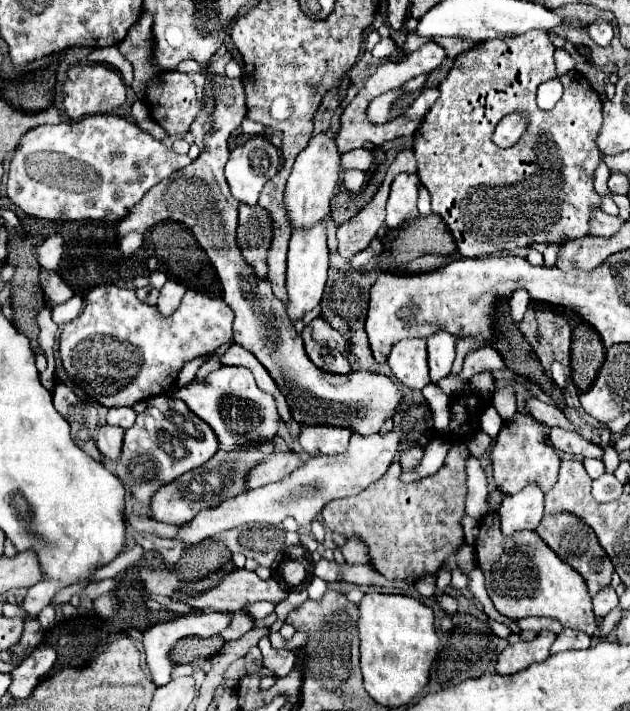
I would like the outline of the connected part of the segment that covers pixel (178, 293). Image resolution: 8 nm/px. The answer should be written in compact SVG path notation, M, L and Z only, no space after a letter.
M167 281L167 283L161 287L161 295L159 295L159 303L157 303L159 311L161 311L163 315L171 315L171 313L179 307L185 291L187 291L185 285L175 283L175 281Z

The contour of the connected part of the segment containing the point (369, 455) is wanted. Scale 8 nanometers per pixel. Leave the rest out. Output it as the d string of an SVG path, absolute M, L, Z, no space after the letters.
M411 405L409 411L403 413L401 423L387 435L369 435L363 437L359 433L351 435L349 447L345 453L339 455L317 455L307 459L297 471L287 475L283 481L259 487L259 489L249 489L243 491L231 499L225 499L221 505L203 509L199 511L191 521L183 523L179 527L179 533L175 541L183 543L185 547L193 543L201 543L207 537L213 537L221 531L235 529L239 525L249 525L249 523L261 523L261 525L279 525L285 517L295 517L299 525L309 525L321 509L331 503L333 499L357 495L363 489L367 489L371 483L375 483L383 473L389 469L395 453L399 451L401 443L407 439L407 433L413 431L413 427L423 421L425 417L425 407L423 405Z

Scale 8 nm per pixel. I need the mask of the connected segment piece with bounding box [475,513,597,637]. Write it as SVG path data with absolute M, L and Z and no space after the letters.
M489 513L481 521L481 535L479 535L479 541L475 547L475 555L477 555L479 567L485 575L485 587L489 591L489 597L499 613L507 615L513 621L519 621L519 619L531 617L531 615L533 617L553 617L563 627L583 631L591 637L597 633L597 619L591 609L591 595L585 587L585 581L567 563L561 563L561 559L557 559L557 555L553 555L553 551L549 551L547 543L535 531L523 531L521 535L515 535L513 539L505 539L499 529L497 513Z

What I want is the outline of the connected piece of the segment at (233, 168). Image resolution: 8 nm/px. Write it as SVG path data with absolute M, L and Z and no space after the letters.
M255 135L245 145L231 151L225 165L225 177L231 193L241 203L257 205L259 193L275 173L279 171L279 151L263 135Z

